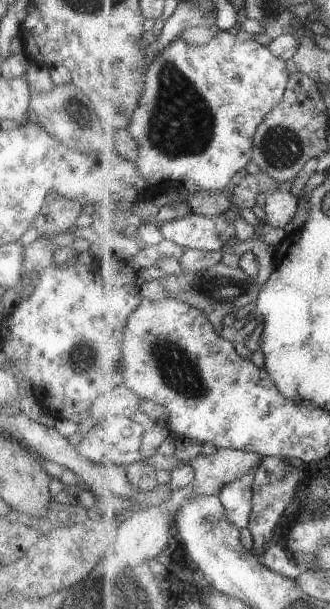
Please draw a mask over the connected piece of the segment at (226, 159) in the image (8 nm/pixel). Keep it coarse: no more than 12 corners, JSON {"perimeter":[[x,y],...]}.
{"perimeter":[[166,46],[129,127],[147,187],[231,190],[286,60]]}

